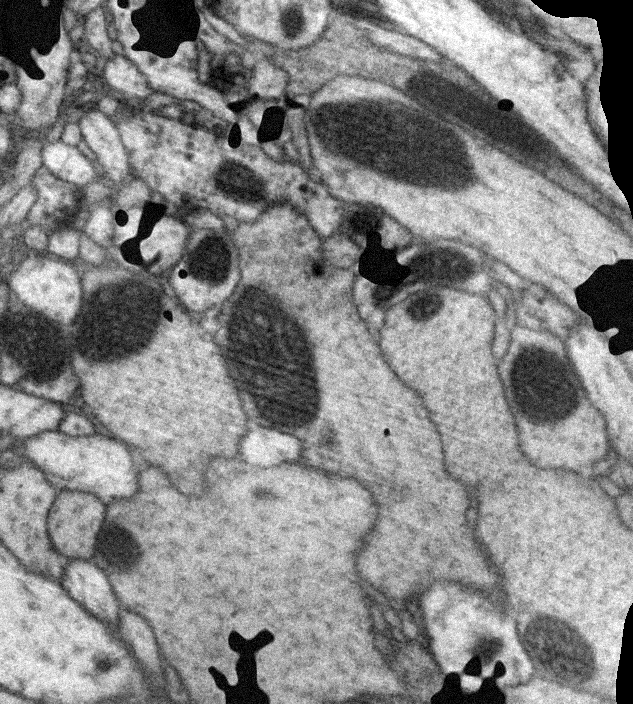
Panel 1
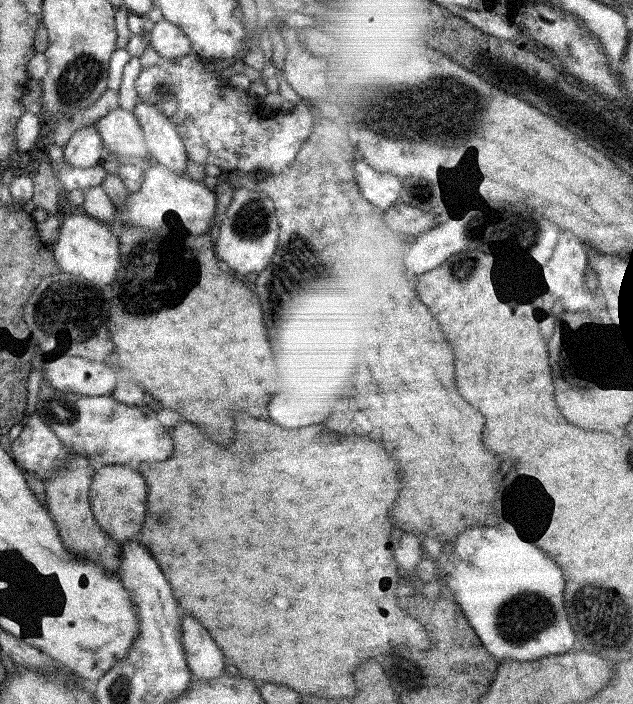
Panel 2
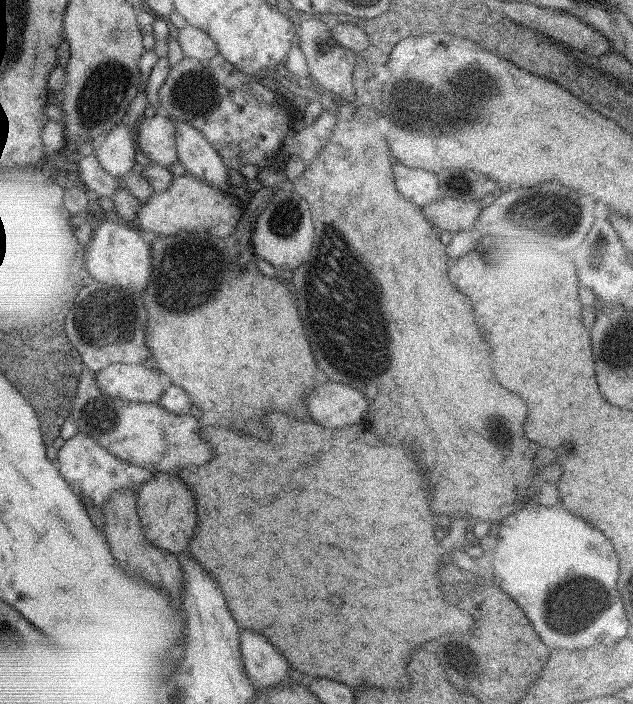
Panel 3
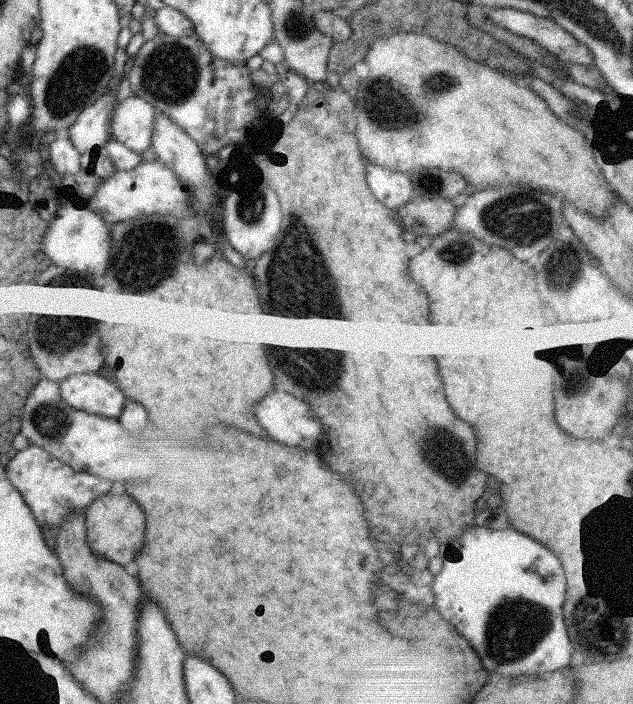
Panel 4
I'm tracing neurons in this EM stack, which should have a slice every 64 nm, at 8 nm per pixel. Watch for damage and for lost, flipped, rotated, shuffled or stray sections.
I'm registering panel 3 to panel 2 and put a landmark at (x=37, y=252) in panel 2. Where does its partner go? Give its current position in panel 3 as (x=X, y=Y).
(x=73, y=262)

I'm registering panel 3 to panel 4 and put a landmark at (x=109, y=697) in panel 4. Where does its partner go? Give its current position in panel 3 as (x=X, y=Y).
(x=168, y=693)

